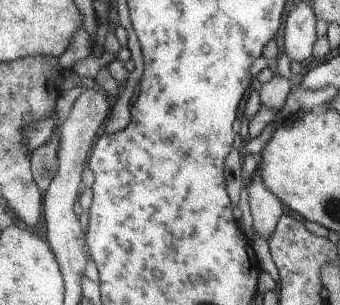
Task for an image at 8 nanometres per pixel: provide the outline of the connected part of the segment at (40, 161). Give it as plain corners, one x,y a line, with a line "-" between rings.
56,126
47,143
39,145
30,153
30,172
41,193
45,193
57,173
57,147
59,147
59,127

